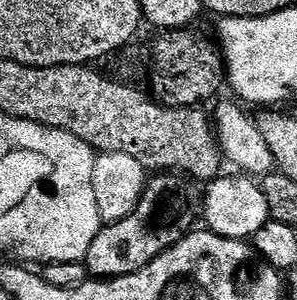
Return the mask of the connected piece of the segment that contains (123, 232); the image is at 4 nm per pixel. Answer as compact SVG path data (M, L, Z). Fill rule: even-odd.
M158 173L147 182L144 193L132 213L124 217L124 221L116 221L103 226L101 231L96 233L96 241L88 245L88 253L84 260L87 272L95 280L119 279L122 275L131 275L144 265L148 265L156 257L160 257L172 245L176 245L183 237L195 230L197 221L204 211L204 191L195 180L185 173Z

